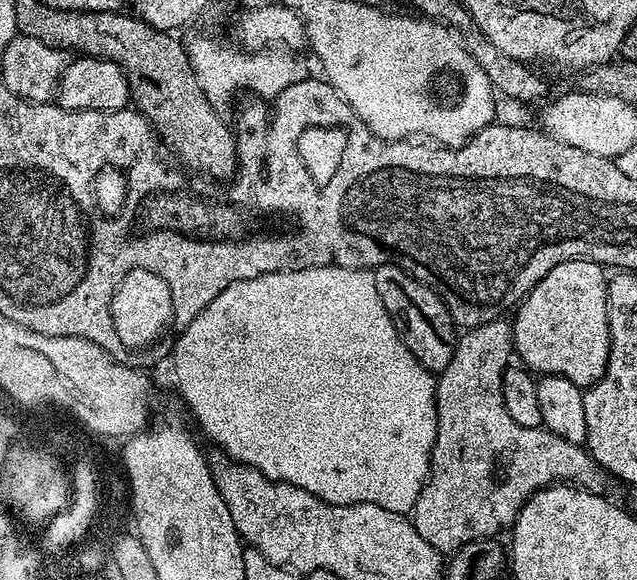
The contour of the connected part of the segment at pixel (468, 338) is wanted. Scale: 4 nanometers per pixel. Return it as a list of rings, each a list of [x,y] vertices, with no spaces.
[[[498,318],[492,323],[483,323],[481,327],[465,330],[459,336],[456,352],[450,361],[450,365],[446,365],[446,369],[439,372],[436,379],[436,440],[432,446],[432,462],[428,465],[428,477],[424,480],[424,485],[420,489],[418,501],[410,512],[410,520],[423,541],[428,542],[439,553],[451,553],[467,543],[476,543],[480,539],[492,539],[496,537],[499,531],[507,532],[512,524],[516,522],[517,517],[520,516],[520,511],[524,507],[525,501],[531,495],[536,494],[537,491],[541,491],[543,487],[553,486],[557,481],[567,481],[569,484],[593,493],[603,492],[605,490],[603,487],[610,482],[604,468],[596,462],[595,457],[583,446],[562,441],[562,437],[558,437],[540,427],[518,425],[518,421],[514,421],[514,417],[510,417],[510,413],[506,413],[506,407],[502,401],[502,375],[510,365],[510,360],[514,355],[514,348],[512,346],[511,326],[504,322],[503,318]]]

